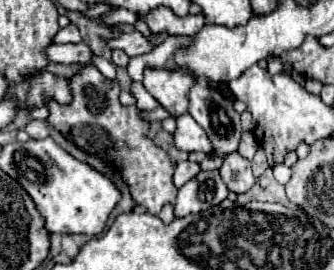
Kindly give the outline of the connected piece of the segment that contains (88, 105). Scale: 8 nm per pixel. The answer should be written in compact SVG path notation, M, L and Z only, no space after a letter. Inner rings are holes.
M84 65L76 75L70 77L70 93L74 93L70 105L46 101L46 107L50 111L46 123L58 129L70 143L74 143L84 153L94 155L104 163L112 163L128 185L136 205L144 207L148 213L158 215L162 205L174 203L178 189L172 181L172 175L176 165L170 161L170 155L162 147L154 145L154 141L148 139L150 121L140 117L140 109L136 105L124 107L120 103L120 85L106 79L94 65ZM112 149L120 149L122 157L112 161L108 157L108 151Z

